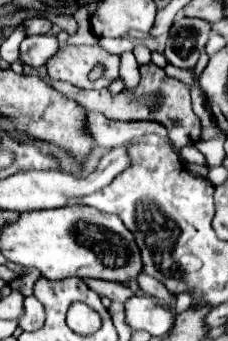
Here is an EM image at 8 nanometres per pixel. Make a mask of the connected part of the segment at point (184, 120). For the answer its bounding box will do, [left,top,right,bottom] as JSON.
[51,62,201,148]

